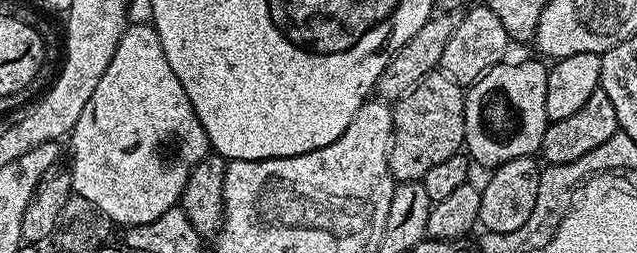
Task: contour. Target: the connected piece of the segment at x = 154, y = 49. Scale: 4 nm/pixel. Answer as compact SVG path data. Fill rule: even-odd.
M127 25L120 36L120 44L116 44L108 72L100 76L100 84L96 84L92 100L84 104L80 120L76 120L68 135L69 142L68 169L73 193L93 204L98 213L109 218L115 227L152 224L152 220L164 216L164 212L175 209L181 203L189 176L211 153L212 147L208 132L204 132L204 124L200 124L200 116L196 116L192 108L192 100L188 100L188 92L184 92L184 84L176 80L176 72L172 72L168 56L164 56L164 44L160 44L160 36L153 25ZM165 142L174 142L174 150L158 150Z

